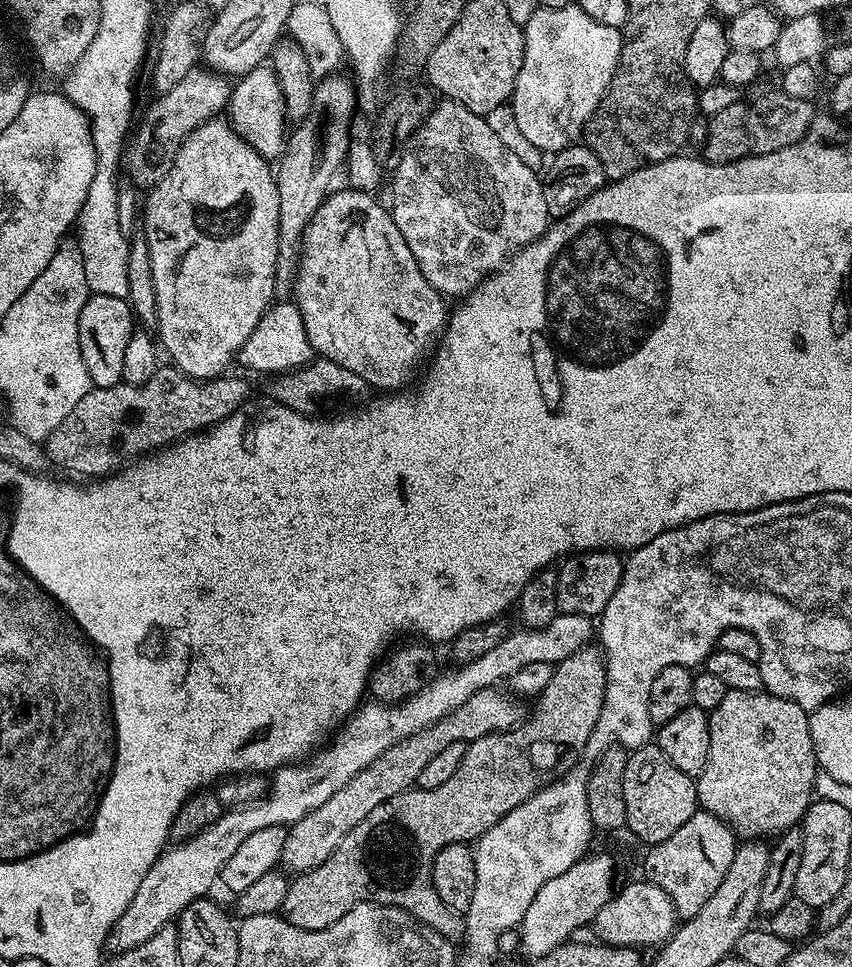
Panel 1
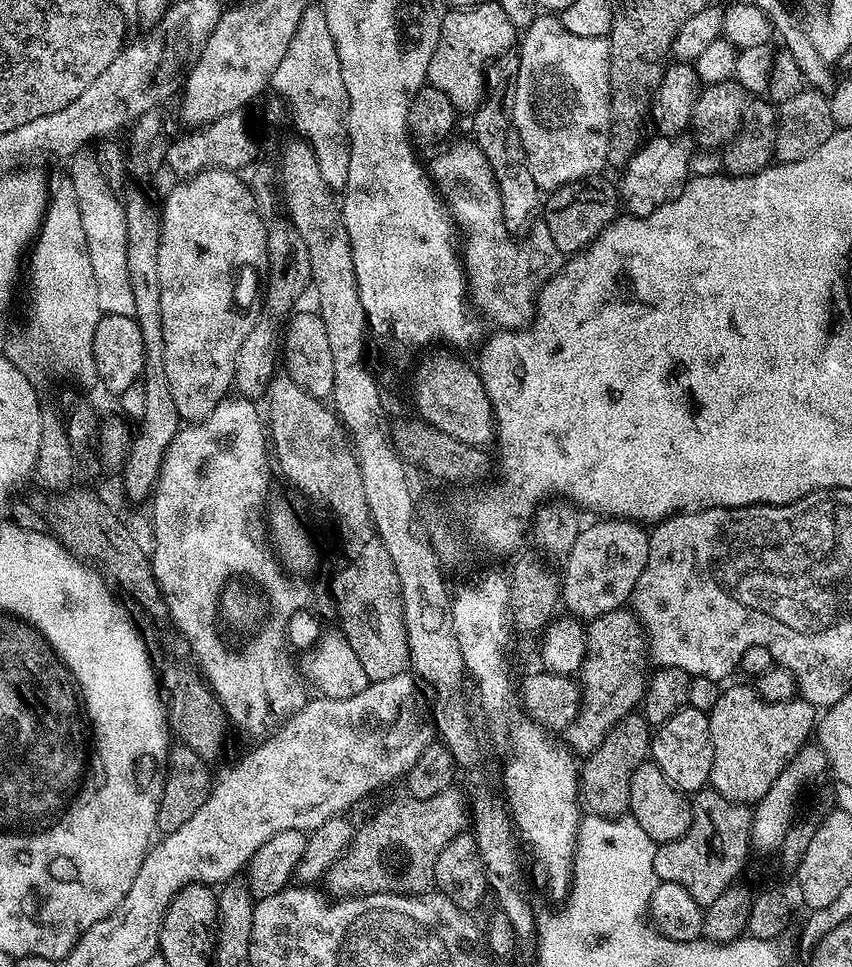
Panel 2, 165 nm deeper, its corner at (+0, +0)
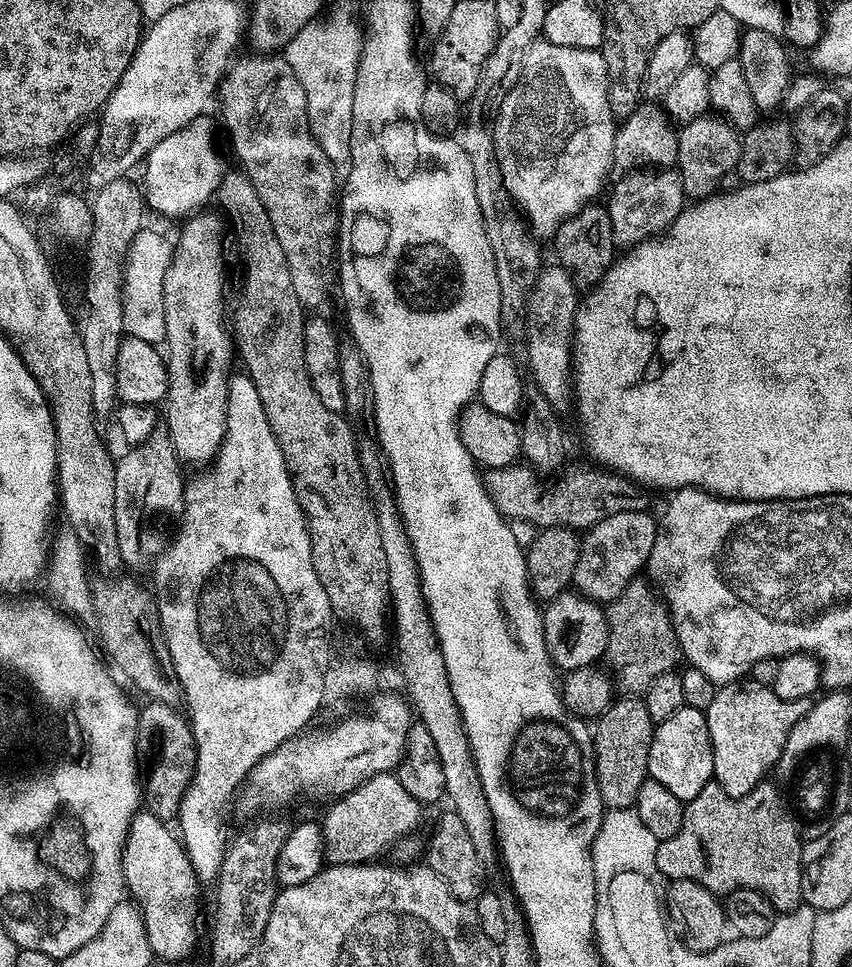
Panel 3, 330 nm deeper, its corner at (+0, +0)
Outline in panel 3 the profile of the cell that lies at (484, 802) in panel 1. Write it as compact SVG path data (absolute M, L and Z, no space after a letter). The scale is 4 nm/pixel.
M632 579L626 586L626 590L622 590L622 594L618 594L618 598L611 600L606 608L608 618L608 651L606 656L607 659L612 659L613 669L611 668L611 671L614 673L619 687L621 684L624 687L623 691L628 694L643 693L644 689L650 686L650 682L654 682L654 678L673 671L677 667L675 665L676 659L679 661L682 656L680 643L672 625L672 616L668 613L668 605L664 603L659 591L653 585L651 588L642 579Z

